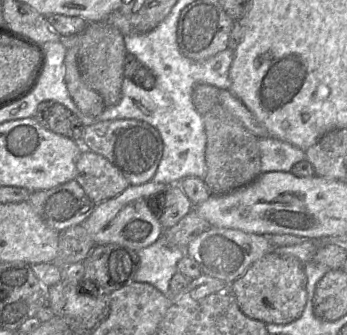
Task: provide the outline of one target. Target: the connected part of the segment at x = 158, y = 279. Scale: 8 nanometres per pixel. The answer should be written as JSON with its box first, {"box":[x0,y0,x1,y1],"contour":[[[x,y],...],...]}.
{"box":[134,235,186,295],"contour":[[[163,235],[152,245],[136,251],[139,257],[139,267],[136,271],[134,282],[148,283],[165,295],[170,294],[170,280],[177,272],[178,262],[186,255],[185,248],[172,247],[166,243]]]}

